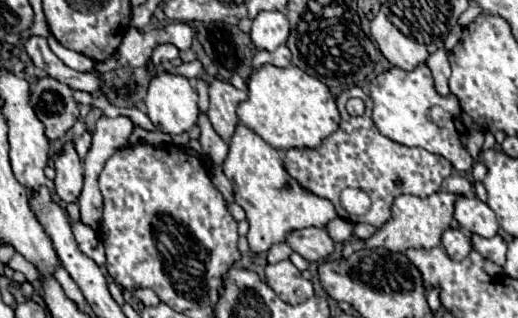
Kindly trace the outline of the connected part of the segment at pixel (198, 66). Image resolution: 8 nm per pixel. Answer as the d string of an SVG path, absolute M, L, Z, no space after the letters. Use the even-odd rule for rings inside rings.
M195 60L193 62L183 63L178 67L172 67L168 72L172 74L181 74L188 79L192 79L202 74L204 69L200 61Z

